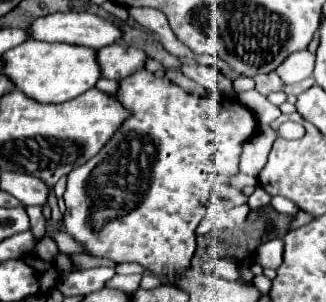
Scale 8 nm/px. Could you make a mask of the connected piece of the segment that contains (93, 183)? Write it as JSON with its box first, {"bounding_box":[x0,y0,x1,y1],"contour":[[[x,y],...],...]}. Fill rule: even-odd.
{"bounding_box":[64,70,256,278],"contour":[[[148,70],[120,80],[116,96],[132,110],[132,118],[120,126],[100,154],[68,174],[64,230],[90,256],[108,258],[116,264],[138,262],[152,274],[164,278],[176,266],[190,266],[196,248],[196,226],[206,210],[204,198],[196,196],[196,192],[210,178],[228,180],[238,174],[242,144],[256,132],[256,118],[238,100],[218,102],[208,96],[194,96],[168,80],[156,78]],[[230,122],[240,122],[240,134],[222,134],[222,126],[230,126]]]}

